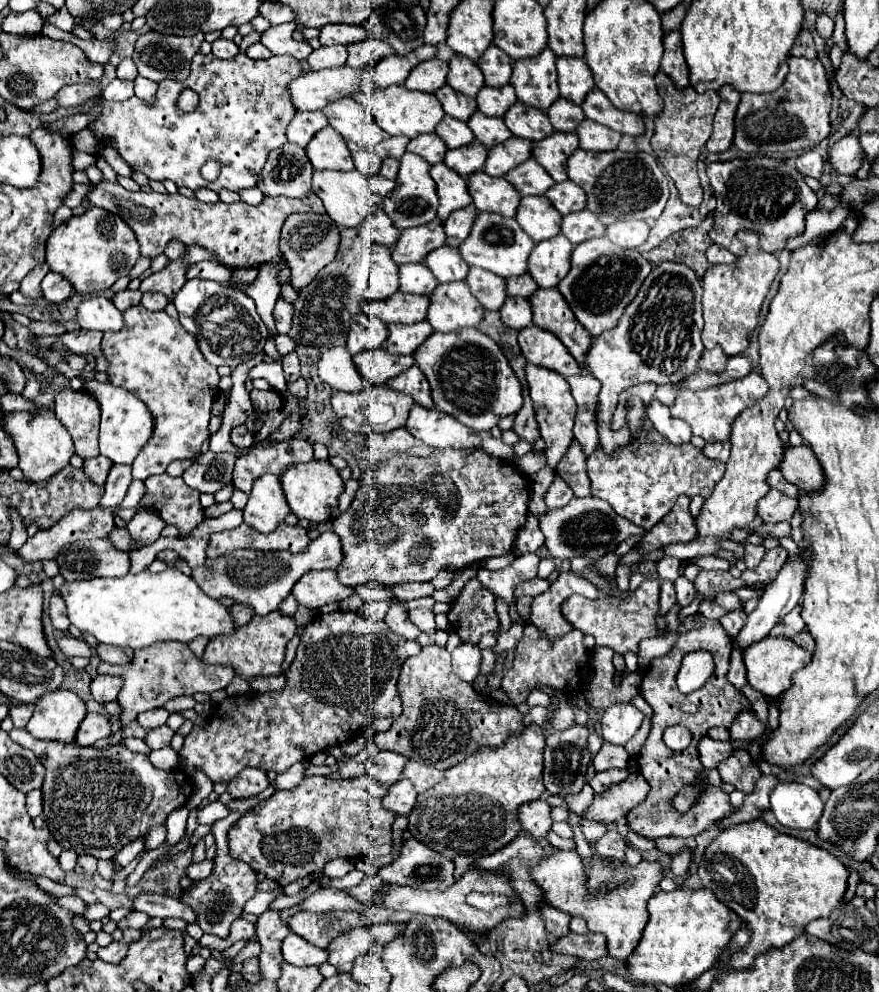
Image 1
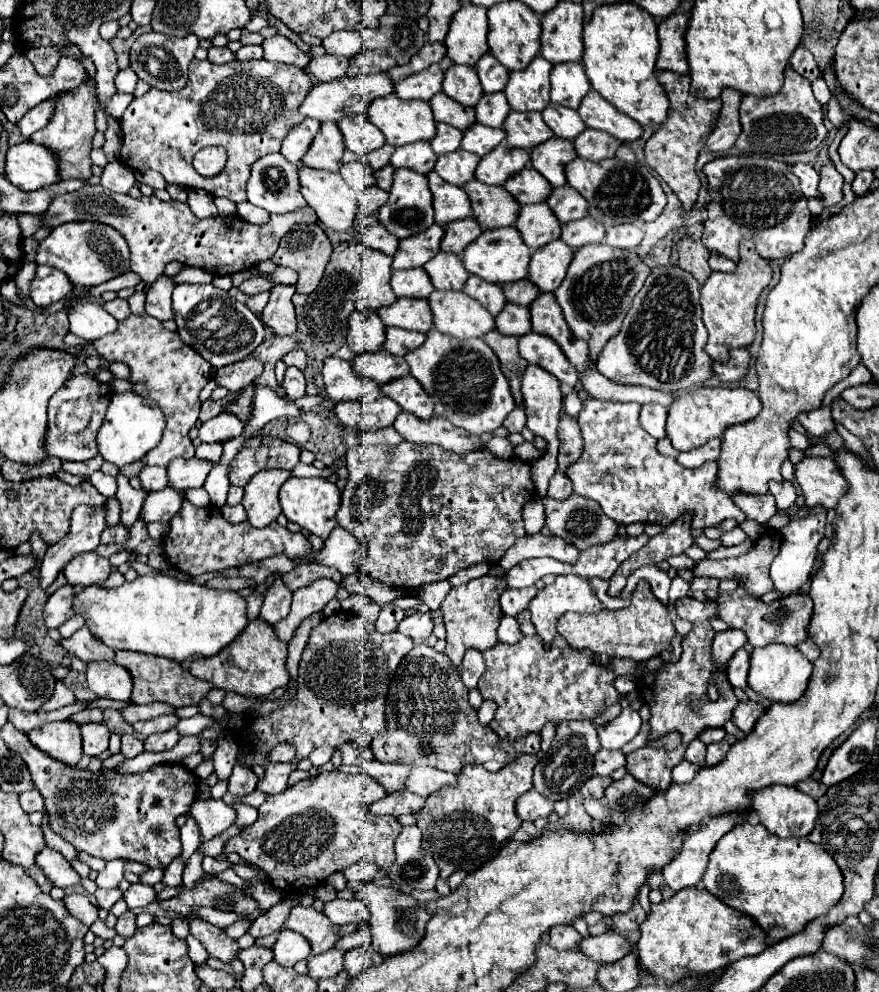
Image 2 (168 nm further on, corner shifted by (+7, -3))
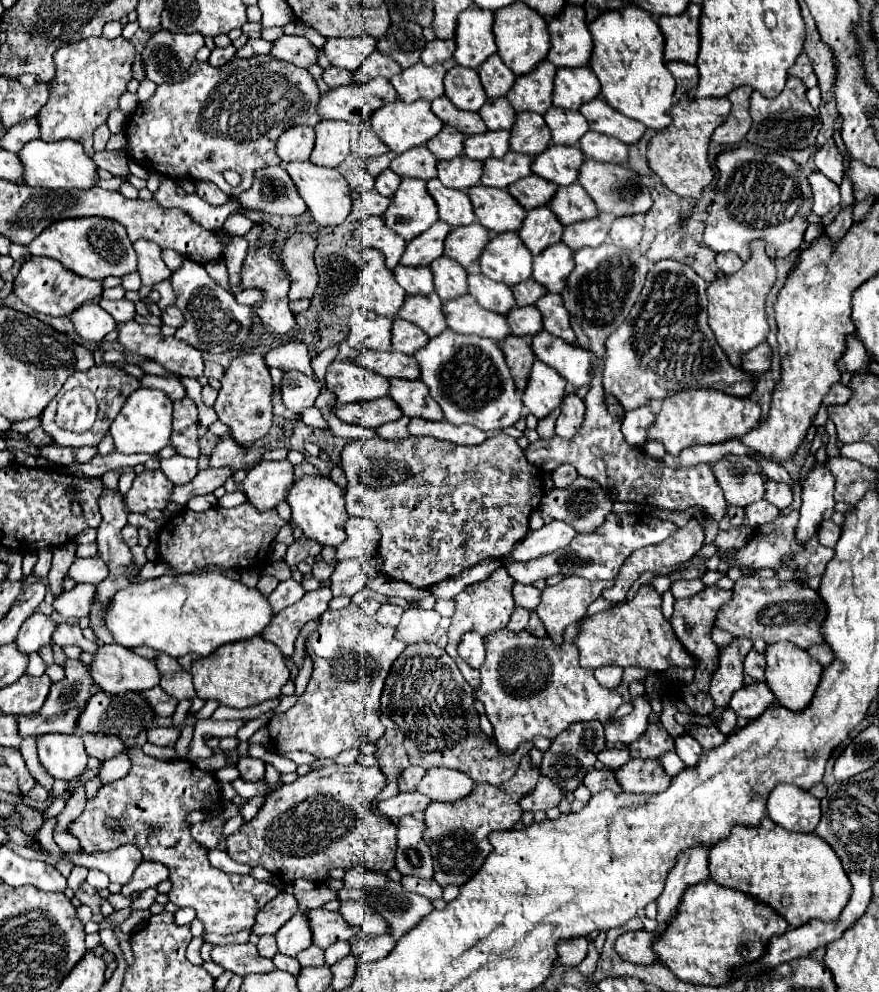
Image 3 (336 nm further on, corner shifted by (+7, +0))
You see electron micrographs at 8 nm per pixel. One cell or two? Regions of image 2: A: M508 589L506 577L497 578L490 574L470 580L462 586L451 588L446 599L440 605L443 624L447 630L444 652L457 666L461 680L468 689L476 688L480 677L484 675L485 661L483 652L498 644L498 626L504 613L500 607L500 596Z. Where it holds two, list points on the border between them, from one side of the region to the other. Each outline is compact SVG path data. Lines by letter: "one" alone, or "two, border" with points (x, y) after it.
A: two, border (482, 653), (473, 647), (469, 647), (463, 653), (458, 667)

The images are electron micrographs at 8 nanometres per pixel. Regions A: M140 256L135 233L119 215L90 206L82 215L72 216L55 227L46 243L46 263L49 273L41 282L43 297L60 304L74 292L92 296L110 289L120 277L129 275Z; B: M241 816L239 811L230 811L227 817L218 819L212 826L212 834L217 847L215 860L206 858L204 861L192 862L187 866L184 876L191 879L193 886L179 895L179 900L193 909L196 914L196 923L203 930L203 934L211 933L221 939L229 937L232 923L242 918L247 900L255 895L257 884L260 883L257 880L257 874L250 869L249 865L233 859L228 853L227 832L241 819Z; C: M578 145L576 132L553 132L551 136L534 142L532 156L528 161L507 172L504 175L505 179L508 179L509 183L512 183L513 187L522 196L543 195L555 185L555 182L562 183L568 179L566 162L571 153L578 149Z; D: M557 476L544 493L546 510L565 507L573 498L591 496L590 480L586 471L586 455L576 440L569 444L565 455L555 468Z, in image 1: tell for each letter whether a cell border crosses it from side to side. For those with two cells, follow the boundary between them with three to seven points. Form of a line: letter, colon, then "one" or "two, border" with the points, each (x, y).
A: two, border (50, 270), (60, 274), (74, 291)
B: two, border (214, 861), (207, 876), (193, 883)
C: two, border (532, 155), (543, 168), (555, 181)
D: two, border (557, 476), (564, 481), (574, 497)

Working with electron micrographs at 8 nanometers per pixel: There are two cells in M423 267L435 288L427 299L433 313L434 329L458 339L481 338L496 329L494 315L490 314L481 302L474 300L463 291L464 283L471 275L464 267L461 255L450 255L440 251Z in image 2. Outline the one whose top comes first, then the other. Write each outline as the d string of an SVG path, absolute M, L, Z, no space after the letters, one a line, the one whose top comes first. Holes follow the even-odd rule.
M443 251L438 252L423 267L435 290L463 291L466 279L471 276L464 267L461 255L450 255Z
M464 291L431 292L427 299L433 313L434 329L458 339L481 338L496 329L496 318L484 308L481 302L474 300Z

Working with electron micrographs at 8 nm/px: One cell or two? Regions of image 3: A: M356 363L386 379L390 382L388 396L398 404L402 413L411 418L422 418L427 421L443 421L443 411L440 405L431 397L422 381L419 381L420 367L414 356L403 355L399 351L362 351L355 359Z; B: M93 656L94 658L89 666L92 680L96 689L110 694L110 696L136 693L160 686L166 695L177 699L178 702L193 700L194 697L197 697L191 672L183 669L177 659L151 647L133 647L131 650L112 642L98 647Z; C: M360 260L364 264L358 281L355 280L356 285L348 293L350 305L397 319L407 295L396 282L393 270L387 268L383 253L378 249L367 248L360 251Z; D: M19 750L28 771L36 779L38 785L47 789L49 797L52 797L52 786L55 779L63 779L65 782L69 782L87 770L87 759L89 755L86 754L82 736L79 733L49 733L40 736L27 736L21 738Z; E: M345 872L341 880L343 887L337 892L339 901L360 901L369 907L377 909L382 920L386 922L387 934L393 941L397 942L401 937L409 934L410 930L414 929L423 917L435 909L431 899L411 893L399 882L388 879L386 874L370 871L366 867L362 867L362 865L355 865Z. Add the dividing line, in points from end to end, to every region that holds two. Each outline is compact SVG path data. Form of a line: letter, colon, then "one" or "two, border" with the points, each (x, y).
A: two, border (388, 379), (398, 377), (418, 380)
B: two, border (130, 650), (151, 660), (155, 664), (159, 676), (159, 685)
C: one
D: two, border (37, 736), (36, 753), (38, 760), (54, 780)
E: one

